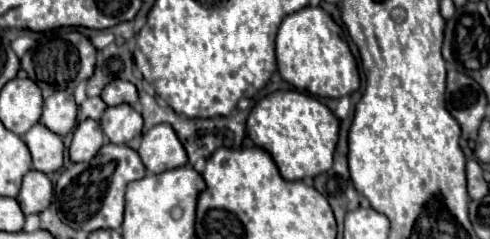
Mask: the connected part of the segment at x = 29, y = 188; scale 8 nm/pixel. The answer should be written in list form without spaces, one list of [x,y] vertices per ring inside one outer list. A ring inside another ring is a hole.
[[[34,169],[28,171],[22,179],[22,189],[20,189],[16,199],[18,199],[24,215],[42,213],[52,201],[52,183],[50,183],[50,179],[40,171],[34,171]]]

